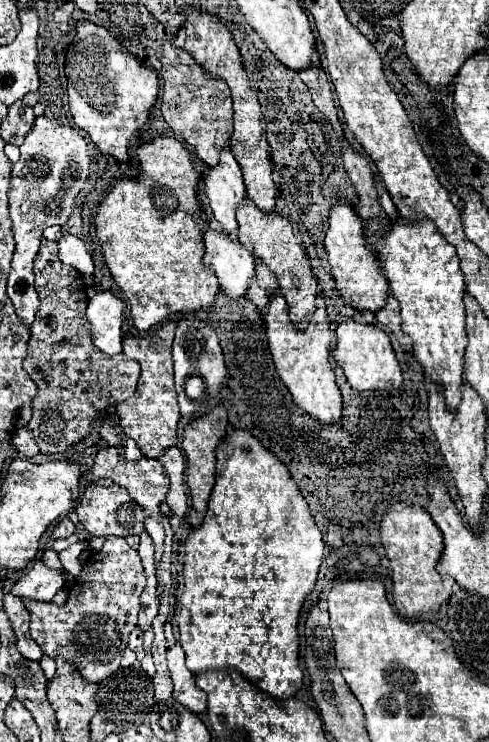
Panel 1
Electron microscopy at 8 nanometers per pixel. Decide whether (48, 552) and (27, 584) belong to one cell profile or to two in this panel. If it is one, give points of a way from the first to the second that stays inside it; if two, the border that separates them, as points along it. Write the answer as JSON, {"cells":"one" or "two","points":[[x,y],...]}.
{"cells":"two","points":[[39,556],[42,559],[44,559],[44,563],[46,563],[46,565],[49,565],[51,568],[63,571]]}

